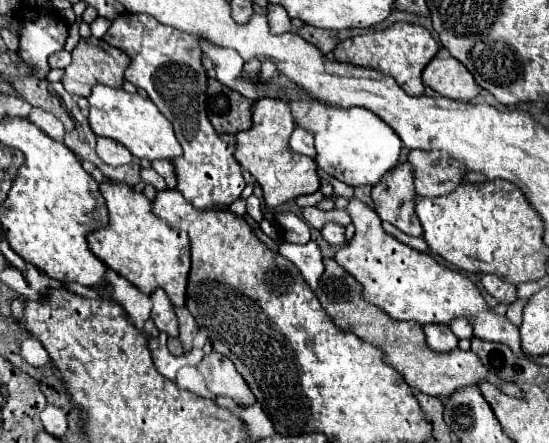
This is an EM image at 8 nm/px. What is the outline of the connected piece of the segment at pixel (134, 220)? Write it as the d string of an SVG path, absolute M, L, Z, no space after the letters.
M107 181L101 185L101 193L107 201L109 225L87 237L89 249L139 291L149 295L161 287L175 307L185 307L185 287L191 271L189 237L159 219L151 209L151 201L143 193L135 193L129 185Z

